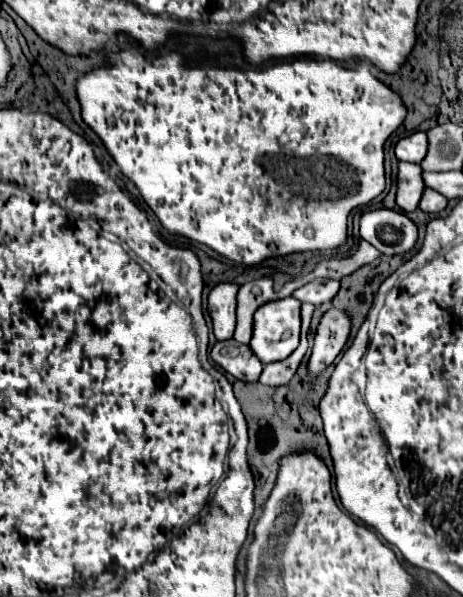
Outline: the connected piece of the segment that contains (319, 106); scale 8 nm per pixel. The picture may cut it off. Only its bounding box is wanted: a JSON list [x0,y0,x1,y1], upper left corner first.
[76,50,406,266]

